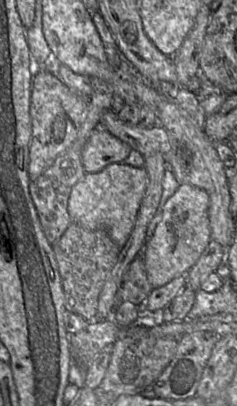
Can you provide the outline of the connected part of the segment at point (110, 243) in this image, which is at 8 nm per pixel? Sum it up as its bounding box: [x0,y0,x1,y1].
[52,222,121,321]

